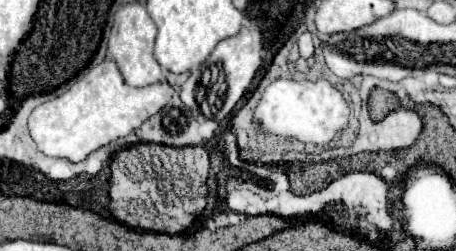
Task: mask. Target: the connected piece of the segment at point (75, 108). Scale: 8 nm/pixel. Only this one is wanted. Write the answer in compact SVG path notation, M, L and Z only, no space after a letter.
M103 60L97 66L81 70L71 82L67 82L67 90L63 94L37 106L29 116L29 132L39 152L45 156L81 162L97 148L137 130L147 118L157 114L171 96L173 88L167 82L145 88L127 86L115 62Z

